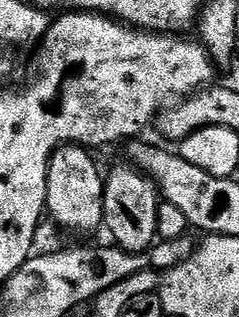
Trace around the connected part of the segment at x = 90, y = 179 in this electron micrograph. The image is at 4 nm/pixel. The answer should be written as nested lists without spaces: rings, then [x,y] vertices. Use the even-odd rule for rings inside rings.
[[[60,145],[49,161],[47,175],[47,195],[45,204],[48,216],[53,216],[65,229],[74,229],[77,233],[89,233],[92,229],[101,229],[103,215],[103,191],[105,183],[103,173],[97,170],[88,148],[75,145]]]

